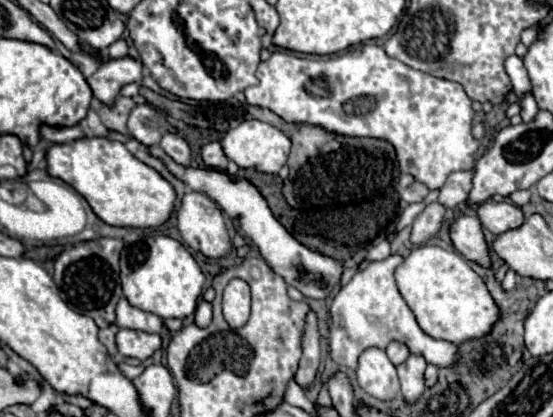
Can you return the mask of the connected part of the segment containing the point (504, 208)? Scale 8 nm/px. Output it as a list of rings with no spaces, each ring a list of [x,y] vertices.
[[[486,200],[482,204],[476,206],[476,214],[480,218],[480,224],[490,230],[492,234],[502,234],[510,228],[516,228],[522,224],[524,216],[520,212],[518,206],[514,206],[512,202],[492,202],[492,200]]]

